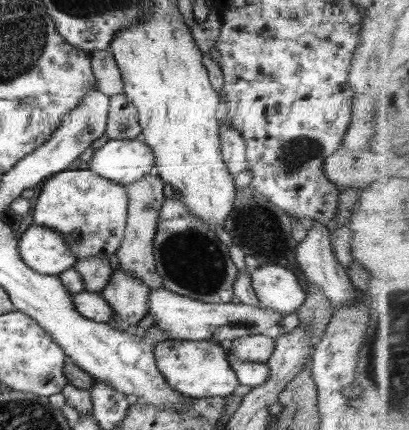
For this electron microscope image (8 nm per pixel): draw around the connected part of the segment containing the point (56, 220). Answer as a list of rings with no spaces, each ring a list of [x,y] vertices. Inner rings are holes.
[[[64,170],[43,184],[32,214],[33,222],[61,232],[78,259],[108,257],[125,237],[129,198],[125,185],[106,180],[92,170]]]

